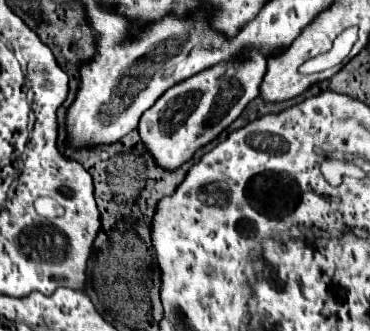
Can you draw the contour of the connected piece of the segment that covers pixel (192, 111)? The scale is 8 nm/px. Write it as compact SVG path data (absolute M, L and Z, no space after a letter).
M251 52L245 62L227 62L203 70L185 82L169 88L151 106L141 122L139 136L145 150L153 156L155 164L163 170L177 170L193 158L193 154L205 144L213 142L241 112L259 96L259 82L265 74L267 60L259 52Z

